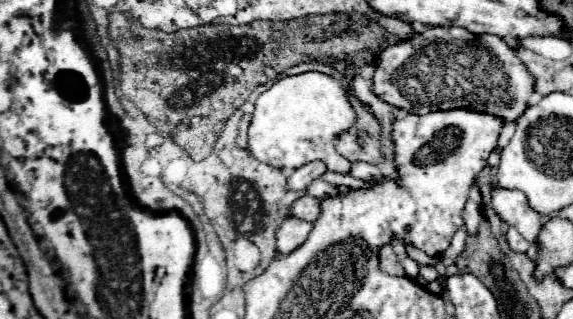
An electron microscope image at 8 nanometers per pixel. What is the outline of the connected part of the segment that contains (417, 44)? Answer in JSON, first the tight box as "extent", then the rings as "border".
{"extent":[373,28,535,122],"border":[[[425,28],[421,34],[385,48],[373,74],[373,92],[379,100],[419,116],[449,108],[477,108],[477,112],[493,112],[493,116],[501,116],[505,122],[515,122],[527,110],[533,90],[535,78],[503,38],[473,36],[465,28]]]}

